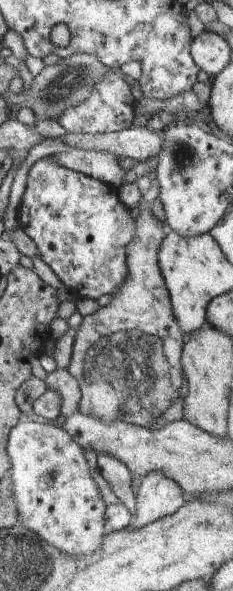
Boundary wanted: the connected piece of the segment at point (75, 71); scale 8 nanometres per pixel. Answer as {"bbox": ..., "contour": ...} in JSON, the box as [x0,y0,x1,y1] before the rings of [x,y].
{"bbox":[19,53,110,120],"contour":[[[82,53],[62,58],[54,65],[44,66],[35,77],[31,89],[20,93],[19,105],[29,107],[36,120],[59,120],[69,108],[85,103],[85,100],[91,97],[95,81],[102,82],[110,73],[110,69],[97,56],[91,54]]]}

